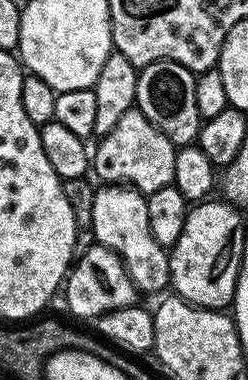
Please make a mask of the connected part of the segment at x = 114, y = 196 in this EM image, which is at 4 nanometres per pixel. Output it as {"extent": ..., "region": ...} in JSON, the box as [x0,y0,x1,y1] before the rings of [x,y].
{"extent":[93,185,171,292],"region":[[[103,185],[95,192],[93,201],[93,233],[95,242],[100,247],[107,247],[119,255],[119,260],[125,265],[129,277],[133,281],[136,292],[167,291],[171,281],[171,260],[168,248],[157,245],[153,232],[149,230],[149,209],[147,196],[126,185]]]}

